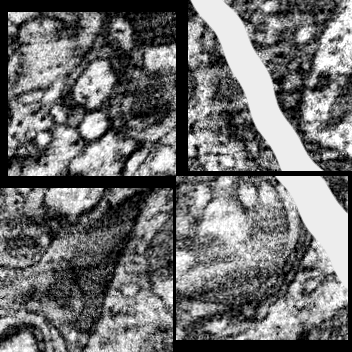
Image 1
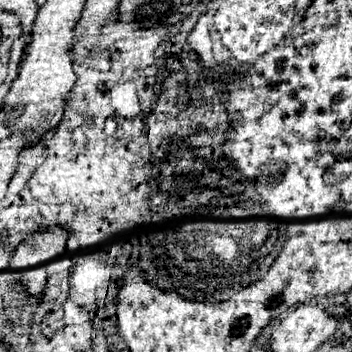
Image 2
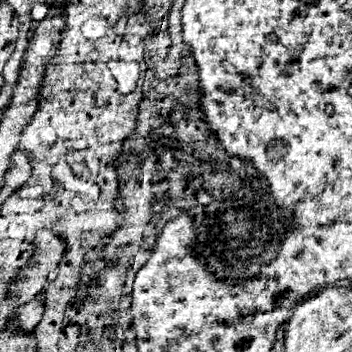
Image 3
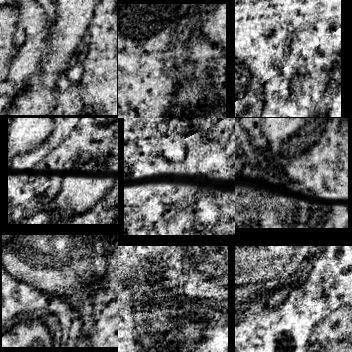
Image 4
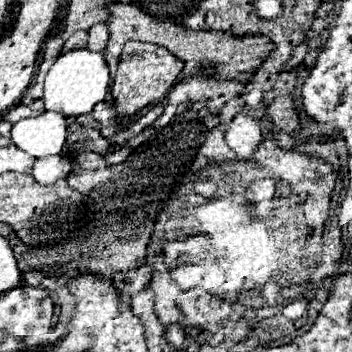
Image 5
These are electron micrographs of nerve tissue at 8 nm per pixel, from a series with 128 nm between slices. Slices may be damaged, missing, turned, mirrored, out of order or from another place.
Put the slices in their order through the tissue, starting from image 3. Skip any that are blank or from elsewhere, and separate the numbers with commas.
3, 2, 4, 1, 5

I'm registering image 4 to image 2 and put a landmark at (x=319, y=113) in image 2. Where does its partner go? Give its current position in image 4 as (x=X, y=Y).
(x=326, y=99)

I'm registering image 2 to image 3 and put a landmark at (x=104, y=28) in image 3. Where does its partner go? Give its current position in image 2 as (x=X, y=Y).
(x=98, y=35)

